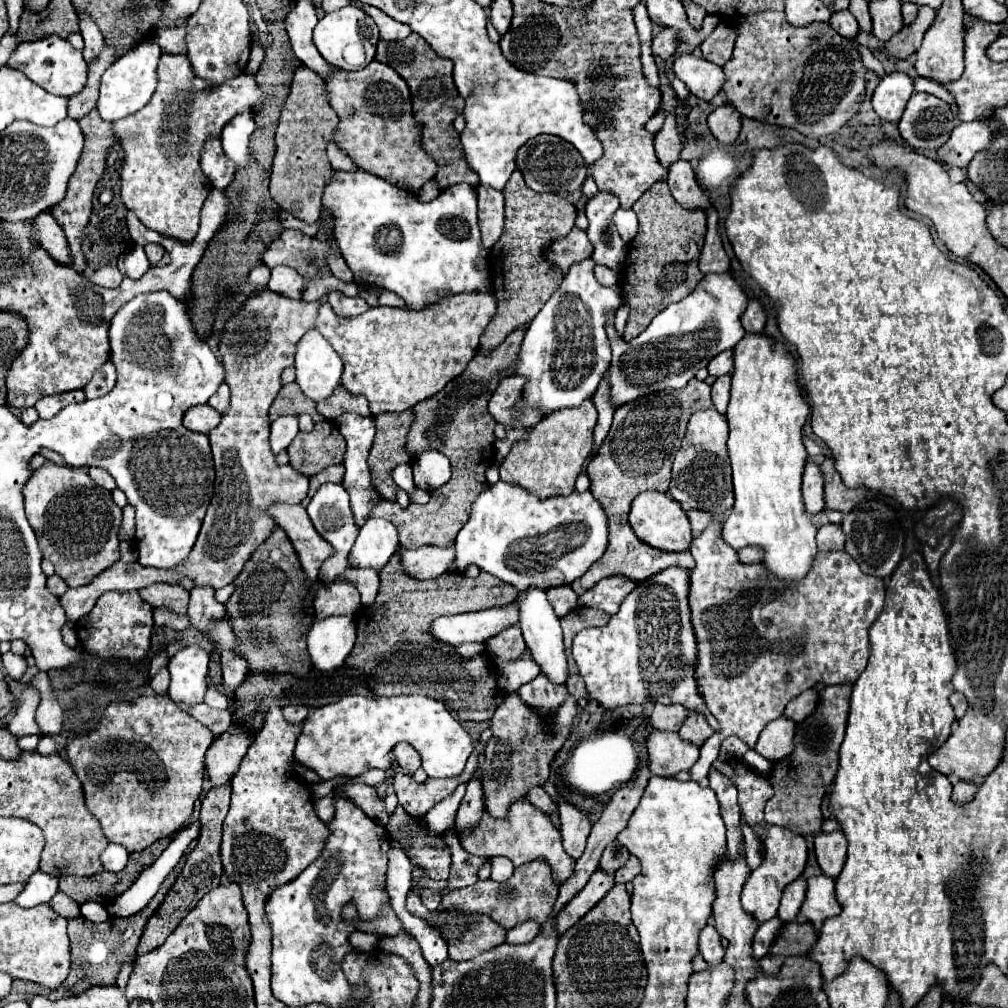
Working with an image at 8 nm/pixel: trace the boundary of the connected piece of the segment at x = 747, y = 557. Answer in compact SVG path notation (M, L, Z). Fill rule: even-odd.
M745 546L745 548L737 550L737 558L743 564L757 564L757 562L761 562L761 550L753 548L753 546Z

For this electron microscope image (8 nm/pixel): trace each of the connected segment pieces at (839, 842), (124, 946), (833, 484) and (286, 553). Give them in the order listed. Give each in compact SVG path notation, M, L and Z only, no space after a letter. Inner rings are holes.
M835 830L831 834L819 832L815 836L815 854L817 862L823 870L823 874L837 878L845 866L847 860L847 838L841 830Z
M183 860L177 864L177 868L165 878L163 886L159 888L159 892L153 896L153 900L137 914L121 918L121 916L109 916L105 922L101 924L93 924L85 918L75 918L69 922L69 940L71 940L71 970L67 980L57 988L57 990L47 990L43 986L39 986L37 982L29 982L29 980L15 980L13 982L13 990L9 994L11 1000L25 1000L29 1002L35 994L45 994L51 1000L59 1000L59 998L69 998L69 996L79 996L81 992L87 992L93 986L113 986L117 982L117 974L121 972L121 968L125 964L133 964L137 958L137 944L141 940L143 928L147 924L147 920L155 914L155 910L159 908L159 904L163 902L163 898L167 896L167 892L171 890L171 886L175 884L179 872L183 868Z
M829 456L825 458L825 462L821 464L821 472L825 476L825 504L831 510L839 510L839 512L849 512L849 508L853 508L853 504L857 504L865 494L867 488L847 488L839 476L839 472L835 470L835 460Z
M275 528L271 536L257 546L257 550L251 554L251 558L245 562L243 570L237 574L233 580L235 584L235 594L225 602L229 624L233 628L233 634L237 638L235 654L247 660L249 672L251 674L291 674L291 676L305 676L311 670L309 656L307 656L307 644L305 644L305 634L307 628L313 624L313 596L317 584L305 584L301 564L297 560L297 554L287 538L287 534L281 528ZM247 628L257 628L257 638L249 636Z

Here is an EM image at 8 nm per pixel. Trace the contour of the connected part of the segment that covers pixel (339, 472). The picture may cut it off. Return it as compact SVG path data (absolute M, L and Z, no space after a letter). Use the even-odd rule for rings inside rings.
M333 464L333 466L321 470L319 474L311 476L311 480L309 480L309 496L313 496L317 492L317 488L321 484L325 484L325 482L341 482L343 480L343 474L345 474L343 464Z

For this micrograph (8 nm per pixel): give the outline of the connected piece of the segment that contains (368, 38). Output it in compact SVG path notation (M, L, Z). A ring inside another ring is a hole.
M349 4L341 10L325 14L313 30L313 42L319 54L335 68L343 70L361 70L375 58L375 46L379 40L379 30L375 22L355 4Z

